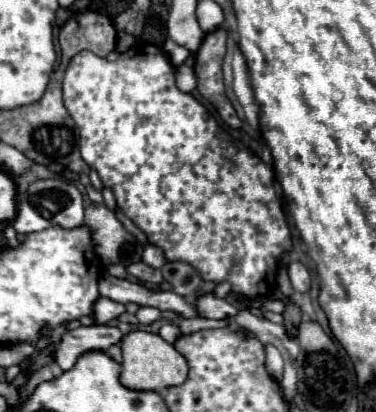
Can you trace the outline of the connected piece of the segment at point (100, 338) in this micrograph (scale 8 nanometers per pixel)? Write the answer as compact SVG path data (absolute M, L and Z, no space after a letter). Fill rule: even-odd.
M89 325L89 327L77 327L71 331L65 331L57 347L51 351L53 361L63 369L71 369L77 357L85 351L101 349L107 351L111 345L121 341L121 331L111 325Z

